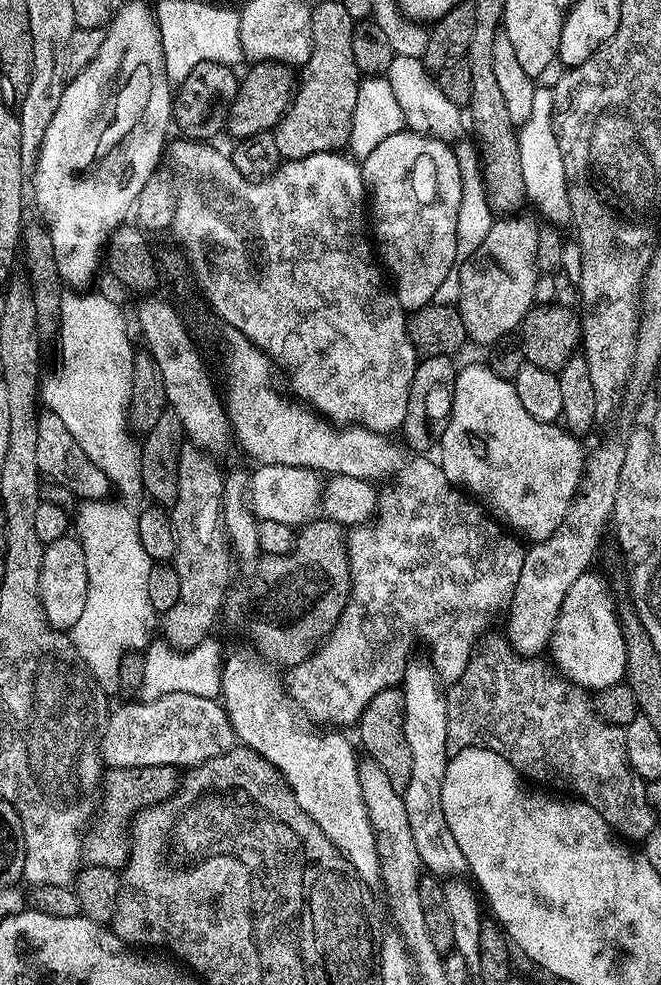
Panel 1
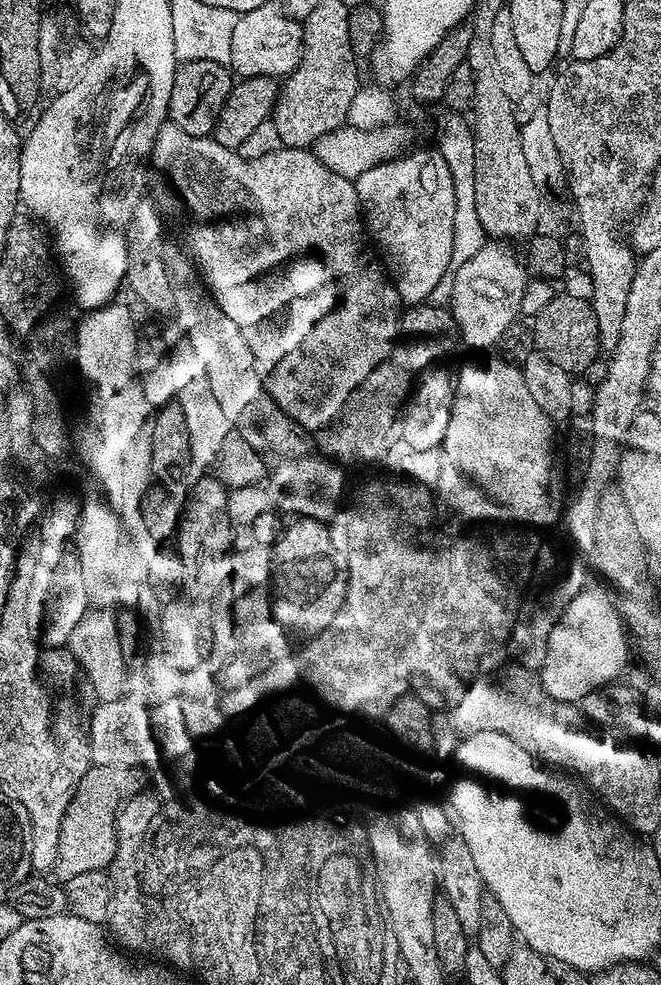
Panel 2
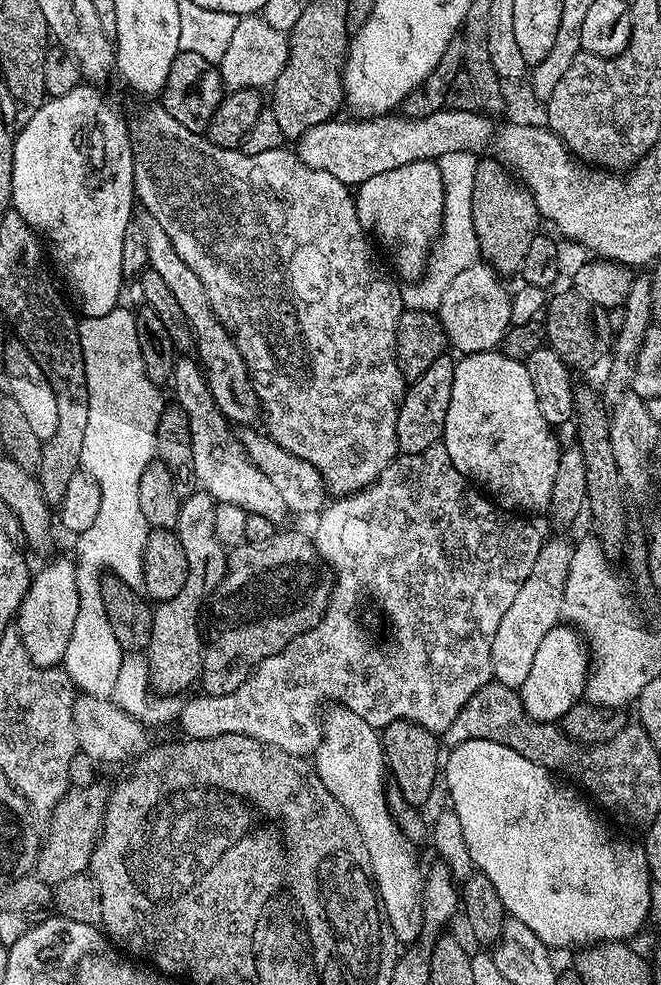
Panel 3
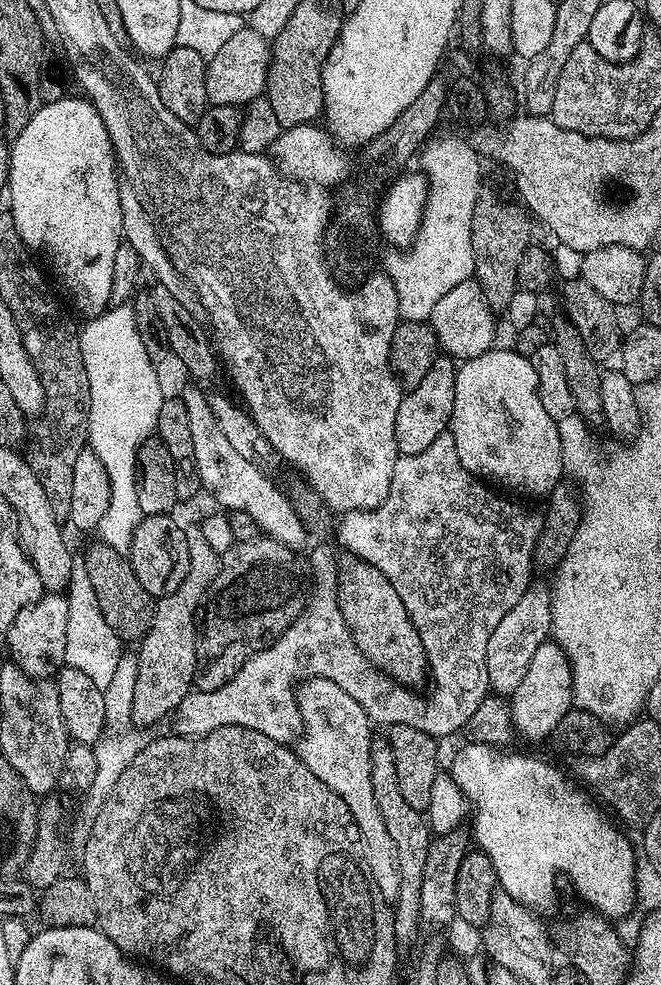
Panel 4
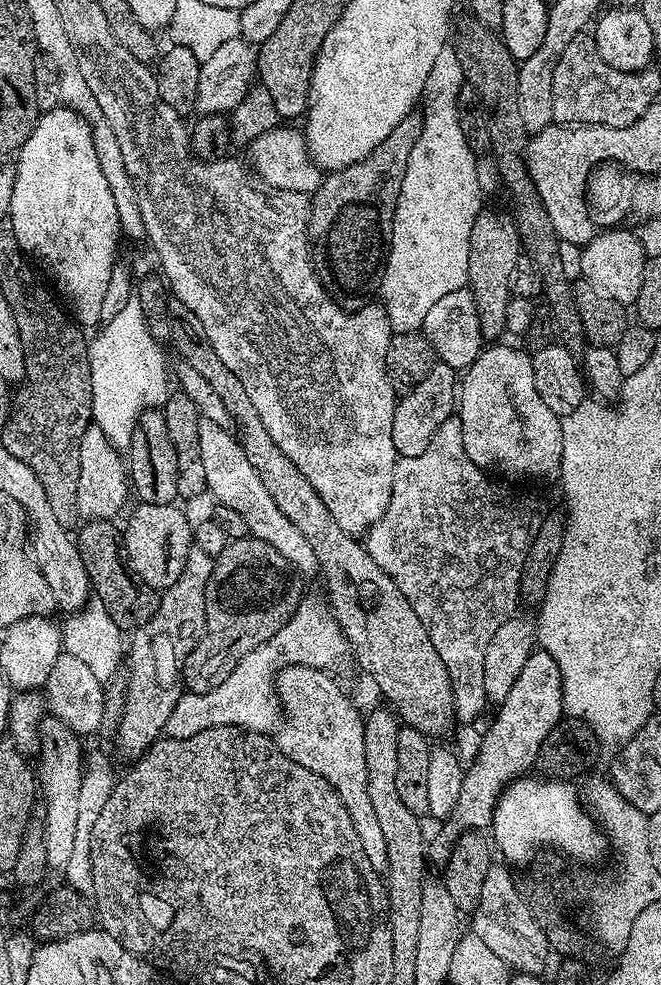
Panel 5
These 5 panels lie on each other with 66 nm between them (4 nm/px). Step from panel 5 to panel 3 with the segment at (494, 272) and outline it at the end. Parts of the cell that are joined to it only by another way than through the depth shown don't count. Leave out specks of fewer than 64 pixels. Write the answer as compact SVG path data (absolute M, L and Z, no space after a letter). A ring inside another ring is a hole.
M495 158L477 159L476 169L474 170L472 213L474 214L474 234L478 234L480 256L501 277L507 278L511 272L512 275L519 273L522 258L526 258L526 250L530 247L530 242L541 231L542 217L527 188Z

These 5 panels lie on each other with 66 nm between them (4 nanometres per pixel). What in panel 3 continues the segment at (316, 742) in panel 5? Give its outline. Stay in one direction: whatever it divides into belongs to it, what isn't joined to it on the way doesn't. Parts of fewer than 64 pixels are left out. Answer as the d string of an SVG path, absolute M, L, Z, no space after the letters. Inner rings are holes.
M332 706L329 712L327 709L323 725L324 737L314 755L318 778L322 778L326 790L338 798L338 802L358 826L362 846L366 846L368 871L380 901L382 915L392 928L392 933L401 945L415 945L420 939L420 899L424 893L424 876L422 868L420 872L416 865L413 845L400 833L400 827L388 809L384 793L386 765L380 732L358 718L354 710L343 706Z

